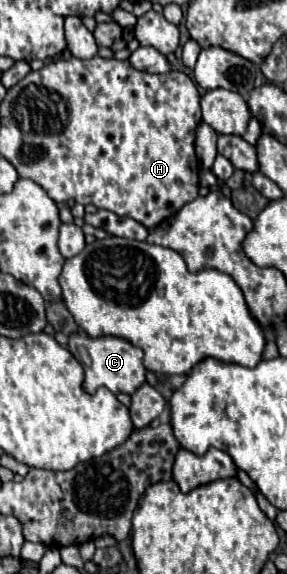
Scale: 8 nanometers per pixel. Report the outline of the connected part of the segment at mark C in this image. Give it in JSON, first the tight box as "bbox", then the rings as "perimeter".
{"bbox":[68,332,146,394],"perimeter":[[[76,332],[68,336],[68,350],[72,356],[82,364],[84,368],[84,392],[94,394],[100,386],[106,386],[110,392],[126,392],[132,394],[138,386],[144,384],[146,368],[142,364],[144,352],[136,346],[132,346],[128,340],[118,338],[118,336],[100,336],[100,338],[90,338],[84,332]]]}

